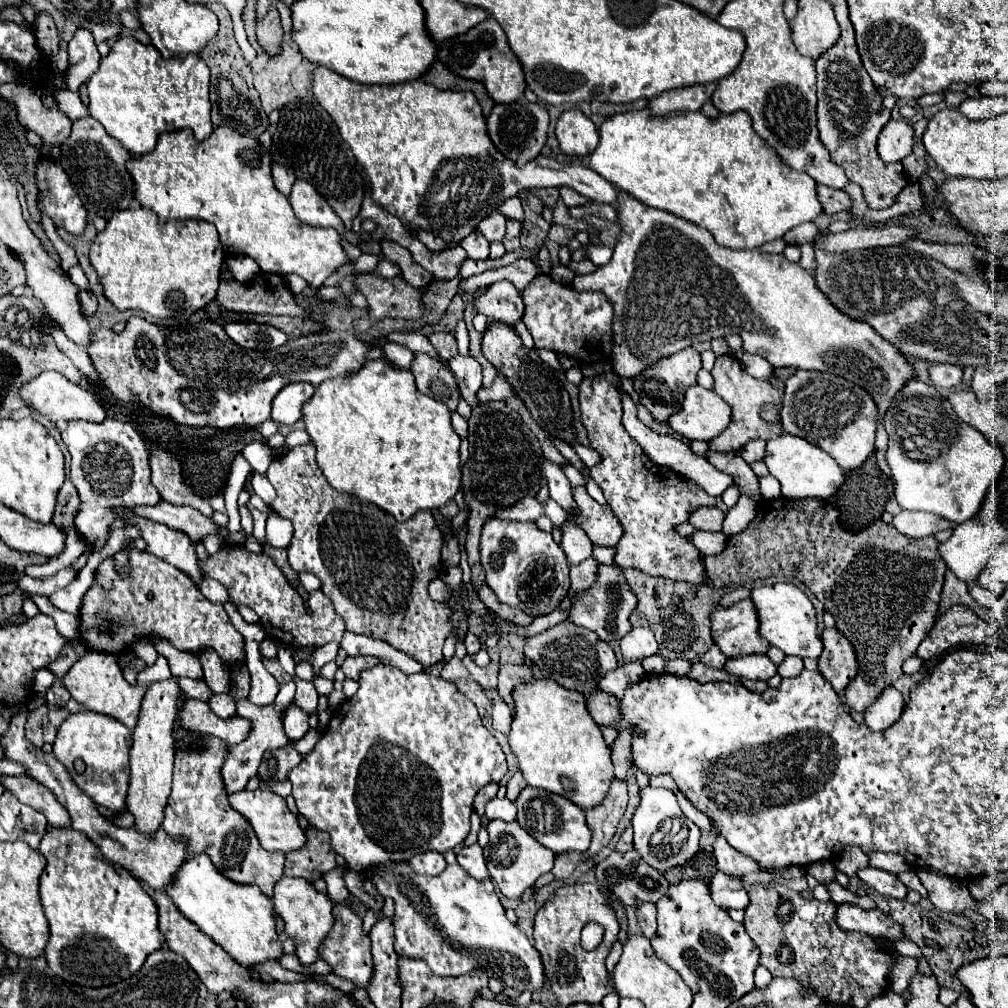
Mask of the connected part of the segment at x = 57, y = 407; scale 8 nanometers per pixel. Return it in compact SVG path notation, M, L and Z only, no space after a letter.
M41 372L37 378L33 378L27 384L19 386L19 396L33 408L37 410L43 418L51 422L69 422L69 420L87 420L87 422L101 422L105 420L107 412L105 408L97 402L93 392L81 388L79 384L69 382L65 376L57 372Z

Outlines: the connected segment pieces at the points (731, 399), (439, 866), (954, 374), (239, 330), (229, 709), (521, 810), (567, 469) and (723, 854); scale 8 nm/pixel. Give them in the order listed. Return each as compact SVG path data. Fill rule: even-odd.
M731 354L719 356L717 362L715 362L715 368L711 370L711 374L715 378L715 392L731 406L731 422L725 428L725 432L721 432L721 436L715 436L709 442L709 450L711 452L737 452L737 450L741 450L753 438L771 440L771 438L775 438L775 436L781 434L781 426L771 426L771 424L767 424L767 422L763 422L759 418L759 408L765 402L781 404L781 400L783 400L783 392L781 390L775 390L765 380L757 380L757 378L749 376L741 368L739 360L735 356L731 356Z
M423 852L423 854L413 856L411 866L413 866L413 870L419 872L419 874L437 876L437 874L441 874L441 872L445 870L447 862L445 862L443 854L439 854L439 852Z
M935 364L929 372L931 380L935 386L941 388L955 388L961 384L963 378L963 368L961 366L953 366L953 364Z
M229 322L225 324L225 332L231 336L233 342L251 350L271 350L287 342L287 336L271 324Z
M213 694L209 698L209 706L221 718L235 716L235 700L229 694Z
M527 786L519 792L515 804L517 804L517 822L521 824L521 828L525 828L545 848L549 848L557 854L569 852L569 850L585 852L589 848L591 830L585 822L585 812L579 806L575 806L573 802L569 802L567 798Z
M568 463L563 466L562 470L572 486L586 486L587 482L585 482L585 478L583 478L581 473L573 465Z
M717 836L715 840L715 858L717 858L717 870L735 878L743 878L751 872L761 872L761 870L783 870L783 868L761 868L761 864L757 864L753 858L729 846L723 836Z

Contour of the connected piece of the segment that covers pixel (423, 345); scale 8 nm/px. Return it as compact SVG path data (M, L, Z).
M393 332L393 334L389 334L389 340L407 346L407 348L411 348L413 352L425 352L425 354L429 354L431 358L435 358L435 360L441 362L441 356L437 354L437 350L435 350L435 348L431 346L431 342L429 342L425 336L421 336L421 334L401 334L401 332Z

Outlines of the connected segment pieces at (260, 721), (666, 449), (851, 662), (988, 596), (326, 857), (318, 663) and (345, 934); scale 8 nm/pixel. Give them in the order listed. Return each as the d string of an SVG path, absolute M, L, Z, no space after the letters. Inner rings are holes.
M281 686L279 688L279 694L277 694L277 700L273 702L273 706L255 706L253 702L249 700L239 700L237 702L237 714L243 716L243 718L249 718L253 722L253 730L249 732L247 740L237 744L237 746L231 746L229 748L229 756L225 756L225 764L221 768L221 778L225 780L225 790L227 792L237 792L237 790L243 790L247 780L251 776L257 776L257 768L261 764L261 758L267 750L275 750L275 748L281 748L285 744L291 744L283 732L283 724L281 724L281 710L285 710L285 706L291 704L291 698L295 694L295 686Z
M621 390L621 392L623 392L623 412L625 412L623 414L623 424L625 424L625 430L629 432L629 436L633 440L639 442L639 446L645 450L645 454L651 458L651 462L655 462L659 466L667 466L667 468L675 470L677 474L681 474L685 478L691 478L693 482L697 482L711 496L721 496L729 486L735 486L735 482L733 482L733 478L729 474L725 474L725 472L717 470L715 466L711 466L703 456L701 458L695 456L689 450L689 446L685 446L681 440L675 440L671 436L661 436L661 434L653 432L651 428L647 428L643 422L639 422L637 420L637 406L635 406L635 402L631 400L631 396L625 390Z
M837 628L823 630L823 644L825 648L819 658L819 672L827 682L831 682L835 692L843 692L857 676L855 648Z
M973 584L973 586L969 588L969 592L971 592L971 596L973 596L981 606L985 606L985 608L991 608L993 602L995 602L995 594L993 594L991 590L979 586L979 584Z
M309 826L305 830L305 836L307 836L309 844L305 844L305 848L299 848L297 852L287 854L285 876L297 876L297 878L315 882L325 872L329 872L337 866L335 852L329 844L329 834Z
M335 642L325 644L325 646L321 646L321 648L317 648L313 652L313 670L315 670L315 676L319 676L319 670L321 670L323 664L327 664L327 662L337 658L337 652L339 652L339 644L335 644Z
M337 904L333 912L335 912L337 922L335 922L333 930L329 932L329 938L319 948L321 958L327 964L331 964L333 974L337 974L345 980L353 980L359 986L367 986L371 972L373 972L373 962L371 962L371 940L361 928L361 918L357 914L353 914L345 904Z

